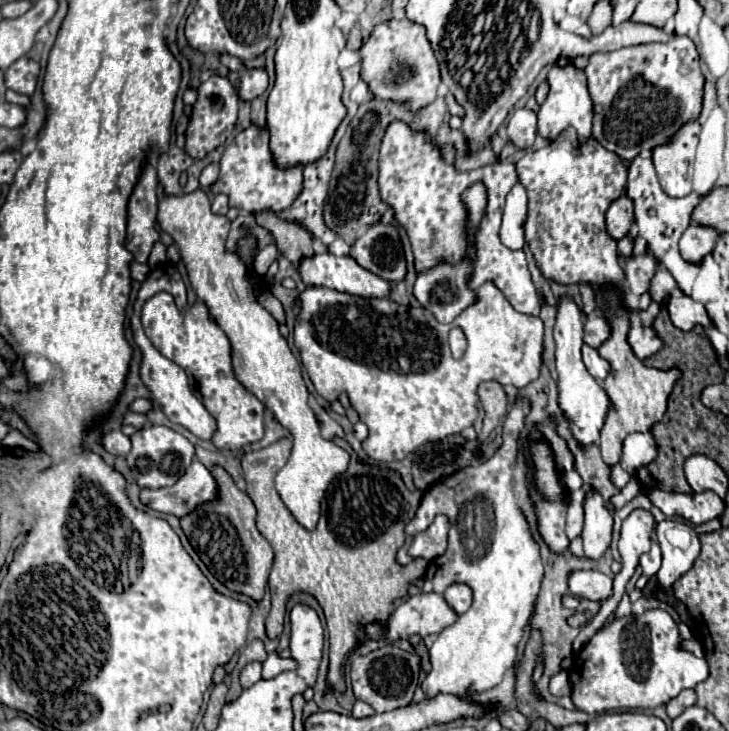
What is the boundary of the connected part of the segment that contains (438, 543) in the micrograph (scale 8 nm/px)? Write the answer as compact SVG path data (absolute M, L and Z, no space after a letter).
M439 514L425 532L419 532L413 538L409 556L413 556L413 558L421 556L425 560L433 560L433 558L441 556L447 550L447 534L449 534L449 520L447 520L447 516Z

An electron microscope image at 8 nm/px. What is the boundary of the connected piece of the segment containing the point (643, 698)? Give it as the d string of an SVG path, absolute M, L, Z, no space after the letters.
M661 608L647 610L639 616L623 616L613 618L605 624L597 634L583 646L573 662L573 670L569 670L571 680L571 700L577 710L589 714L601 714L613 708L629 708L629 710L651 710L659 704L667 704L685 688L695 688L709 676L707 662L703 658L693 656L691 652L679 648L683 642L675 620Z

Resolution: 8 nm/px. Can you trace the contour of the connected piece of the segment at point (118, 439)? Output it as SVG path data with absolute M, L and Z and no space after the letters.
M113 430L109 434L103 436L103 446L107 448L107 452L117 454L117 456L127 456L131 450L131 440L129 436L125 436L121 430Z

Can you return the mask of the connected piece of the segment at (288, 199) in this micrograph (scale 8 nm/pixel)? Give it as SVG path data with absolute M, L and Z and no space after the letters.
M255 126L235 136L235 140L227 146L219 164L221 164L221 174L209 190L213 196L227 194L229 206L237 210L281 212L293 202L293 198L297 198L297 190L301 190L301 166L293 166L285 172L277 170L269 152L269 134L267 130L259 130Z

